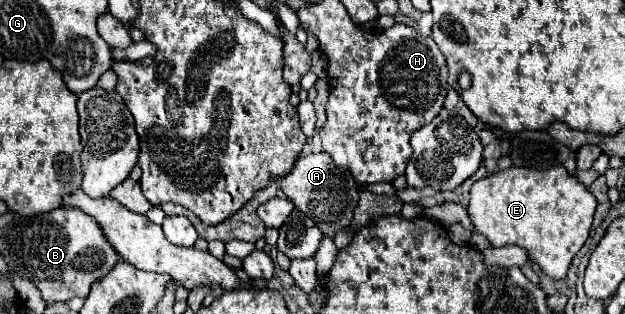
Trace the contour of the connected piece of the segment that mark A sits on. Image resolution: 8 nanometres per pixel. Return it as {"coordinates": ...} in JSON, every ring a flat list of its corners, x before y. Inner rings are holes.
{"coordinates":[[302,154,292,172,280,178,280,188,292,202,296,202,300,212,316,222,324,236,334,238,338,230,346,230,352,224,352,214,358,204,358,184,350,170,344,170,332,162,330,154]]}

